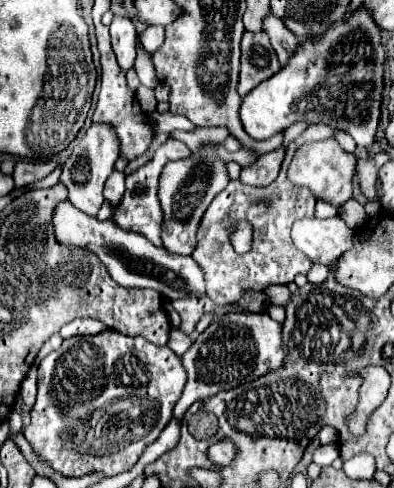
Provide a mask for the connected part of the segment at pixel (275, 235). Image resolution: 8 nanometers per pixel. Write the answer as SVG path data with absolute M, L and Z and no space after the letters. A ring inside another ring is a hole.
M327 125L307 127L289 147L279 171L279 177L266 187L243 185L239 179L231 183L213 199L207 213L203 215L199 229L199 245L192 254L199 263L205 279L207 279L207 297L211 297L217 305L235 303L241 297L241 291L253 289L263 291L271 283L289 283L299 273L307 273L313 265L307 255L303 255L293 241L289 239L291 225L297 219L313 217L317 199L311 195L307 187L295 187L287 181L287 165L293 157L293 151L307 141L321 141L327 137L335 137L335 131ZM235 219L247 219L253 225L253 247L247 255L237 255L229 243L229 225Z

